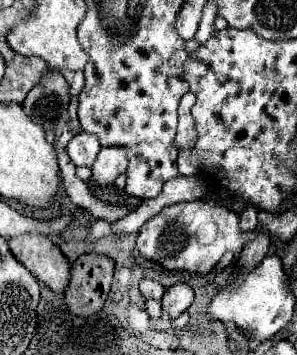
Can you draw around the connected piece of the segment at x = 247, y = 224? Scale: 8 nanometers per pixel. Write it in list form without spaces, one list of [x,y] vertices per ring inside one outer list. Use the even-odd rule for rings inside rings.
[[[246,206],[240,212],[240,228],[246,232],[246,230],[254,230],[256,226],[258,226],[258,210],[254,206]]]

